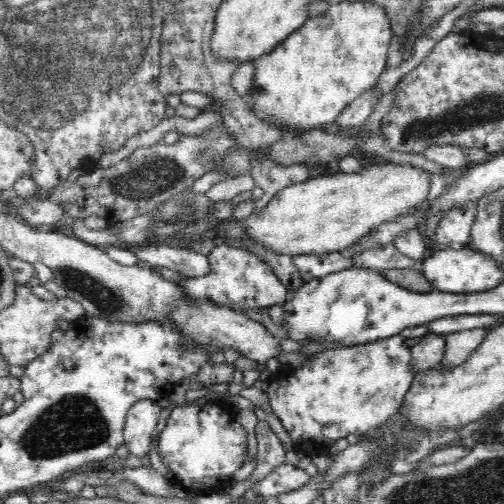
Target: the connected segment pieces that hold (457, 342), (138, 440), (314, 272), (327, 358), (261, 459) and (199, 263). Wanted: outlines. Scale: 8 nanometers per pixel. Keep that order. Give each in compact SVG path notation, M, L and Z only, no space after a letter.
M482 327L445 335L445 355L439 366L442 369L449 369L461 365L467 356L478 348L487 332L486 327Z
M146 398L128 410L123 436L125 446L137 458L142 459L150 452L152 434L162 410L161 403L162 401L154 402Z
M328 252L324 254L303 254L295 259L295 263L304 281L326 276L332 272L340 272L344 268L354 267L352 257L342 252Z
M398 333L387 339L349 346L337 346L335 349L318 351L303 365L293 368L281 368L268 381L267 394L272 411L292 438L293 447L308 456L328 452L336 440L347 438L349 434L364 435L400 412L408 389L414 380L412 353L406 339Z
M259 422L256 426L258 451L255 461L257 463L250 481L255 483L264 480L274 468L286 464L286 447L276 437L268 422Z
M148 243L131 250L137 260L143 260L147 266L166 266L190 277L206 276L210 272L210 259L207 257L206 249L194 251L189 246L174 247Z

